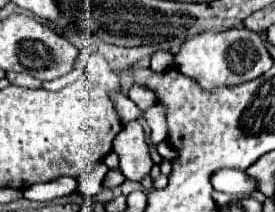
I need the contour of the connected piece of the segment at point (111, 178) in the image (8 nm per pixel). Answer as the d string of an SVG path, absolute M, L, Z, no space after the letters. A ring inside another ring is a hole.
M120 168L108 170L108 174L106 174L106 178L104 178L104 186L106 186L106 188L114 188L114 186L120 186L124 180L126 180L126 178L124 178L124 174L120 172Z

